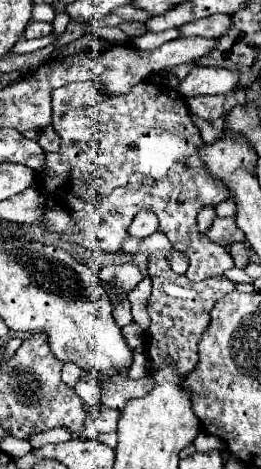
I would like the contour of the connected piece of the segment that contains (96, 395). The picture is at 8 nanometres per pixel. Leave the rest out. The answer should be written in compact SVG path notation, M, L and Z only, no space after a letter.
M90 379L90 381L78 381L74 385L76 393L82 397L86 411L90 411L92 407L96 407L100 403L102 397L102 383L100 379Z

